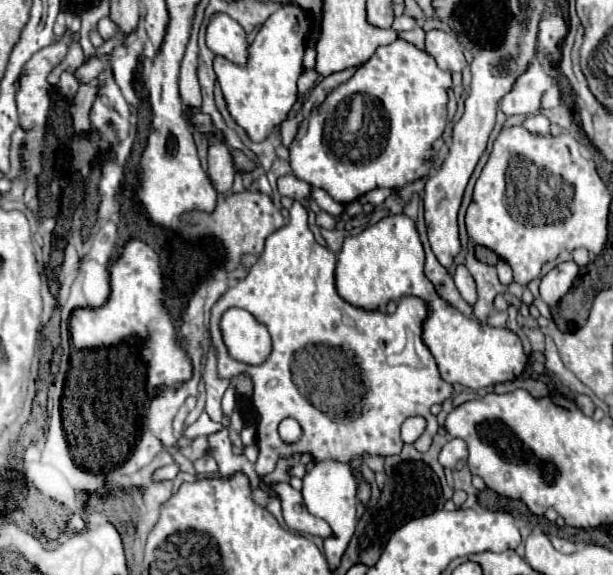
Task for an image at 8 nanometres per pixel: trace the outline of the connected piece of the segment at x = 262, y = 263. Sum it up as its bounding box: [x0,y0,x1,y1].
[210,199,452,475]

